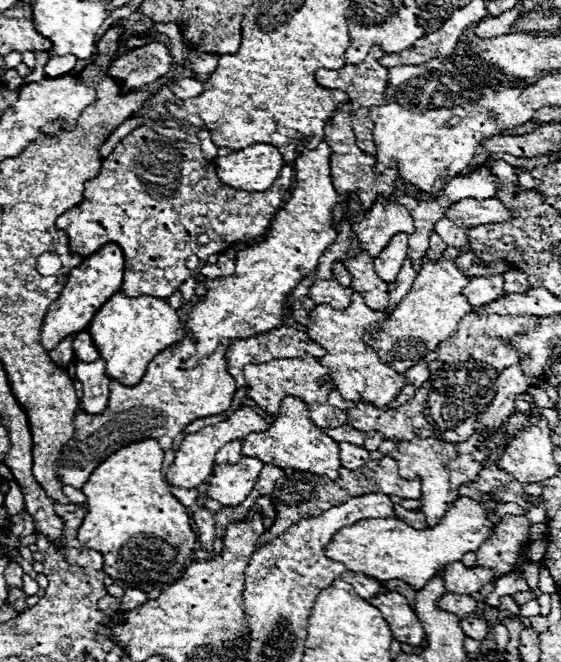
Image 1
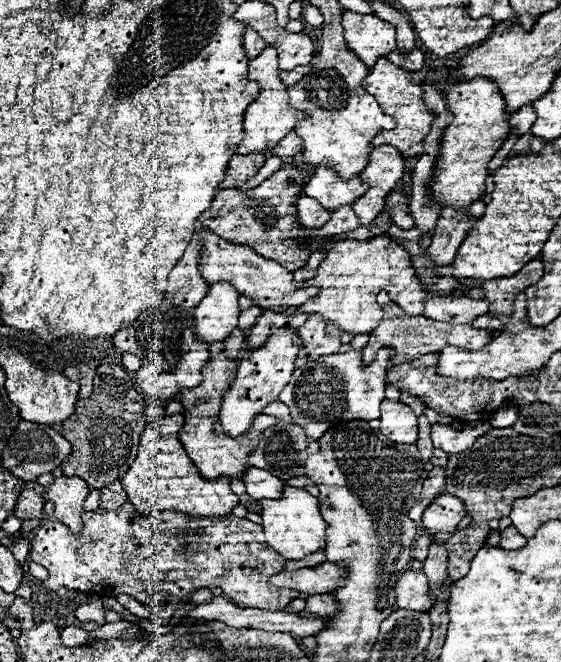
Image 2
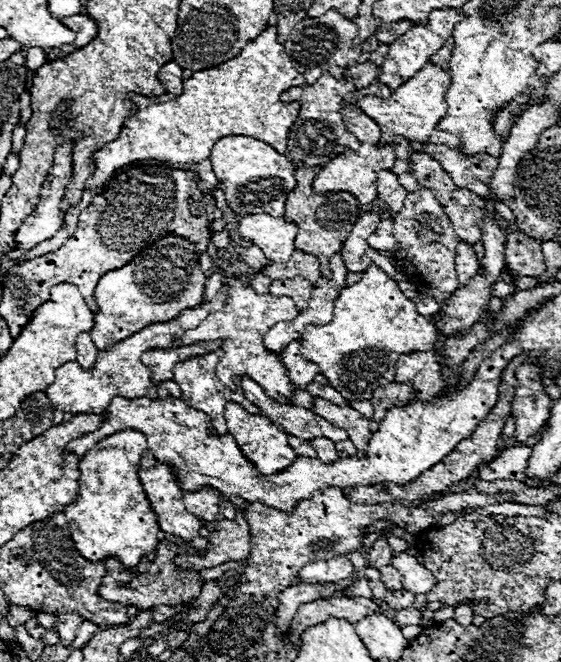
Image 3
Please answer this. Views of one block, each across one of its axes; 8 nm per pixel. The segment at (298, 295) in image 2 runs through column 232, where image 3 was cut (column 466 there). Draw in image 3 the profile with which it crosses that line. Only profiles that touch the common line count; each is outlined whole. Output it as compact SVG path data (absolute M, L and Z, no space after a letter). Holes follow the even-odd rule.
M460 242L458 250L456 250L456 272L458 272L458 284L466 286L476 274L478 274L478 260L474 250L466 244Z

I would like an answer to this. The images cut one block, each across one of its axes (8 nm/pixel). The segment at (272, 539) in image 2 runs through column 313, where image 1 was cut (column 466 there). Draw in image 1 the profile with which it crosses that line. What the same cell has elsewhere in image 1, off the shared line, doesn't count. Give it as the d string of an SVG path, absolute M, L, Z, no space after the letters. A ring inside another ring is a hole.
M486 494L484 500L472 500L468 496L460 496L448 510L448 514L434 526L426 530L410 528L406 522L398 518L378 518L378 520L362 520L350 528L338 530L332 542L326 546L326 556L342 562L352 572L364 572L368 576L378 578L380 582L398 578L420 590L432 580L444 566L452 562L460 562L466 552L476 552L482 542L494 534L496 524L490 522L488 514L498 508L496 502Z

